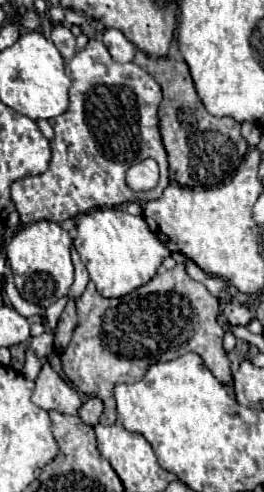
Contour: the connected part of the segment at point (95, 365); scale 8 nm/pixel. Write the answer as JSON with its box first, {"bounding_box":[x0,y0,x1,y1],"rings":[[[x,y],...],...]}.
{"bounding_box":[61,254,229,424],"rings":[[[171,254],[177,260],[173,270],[159,270],[145,286],[123,298],[103,298],[89,282],[77,300],[79,324],[67,350],[61,354],[65,376],[87,398],[101,398],[105,404],[101,424],[115,424],[113,386],[119,382],[139,382],[151,362],[175,360],[187,352],[197,352],[215,378],[229,384],[229,358],[221,346],[223,328],[219,324],[219,302],[201,284],[187,276],[185,256]]]}

